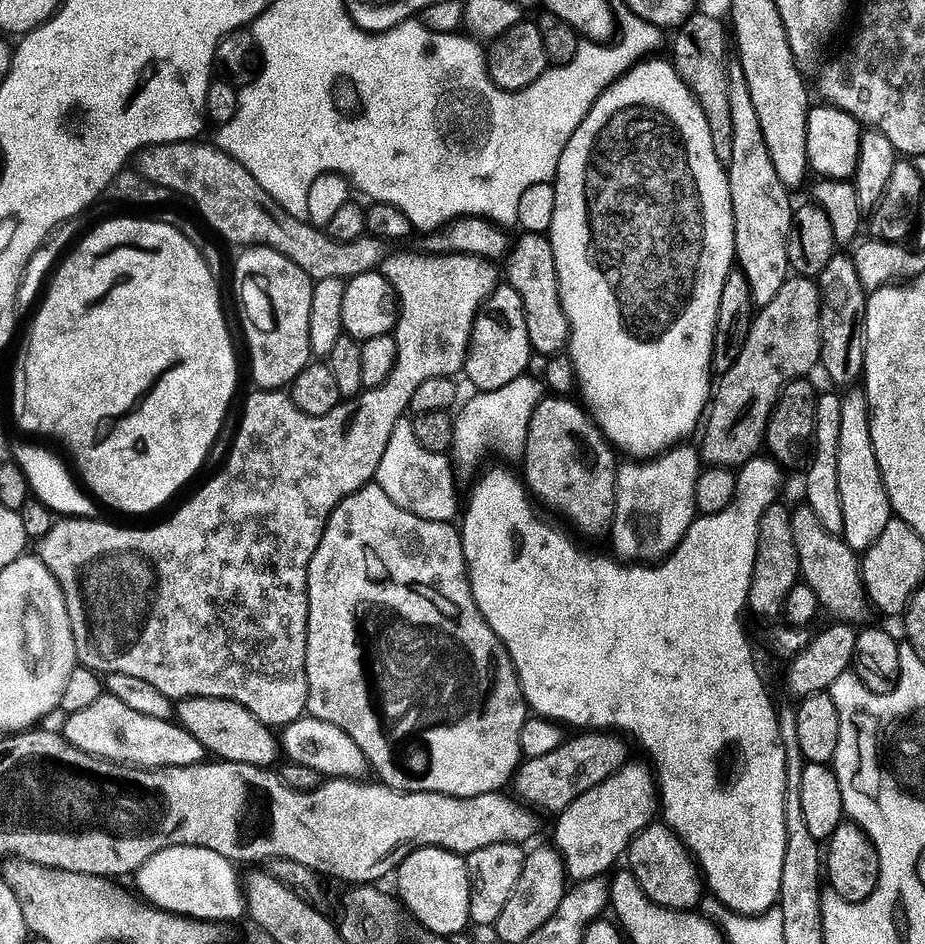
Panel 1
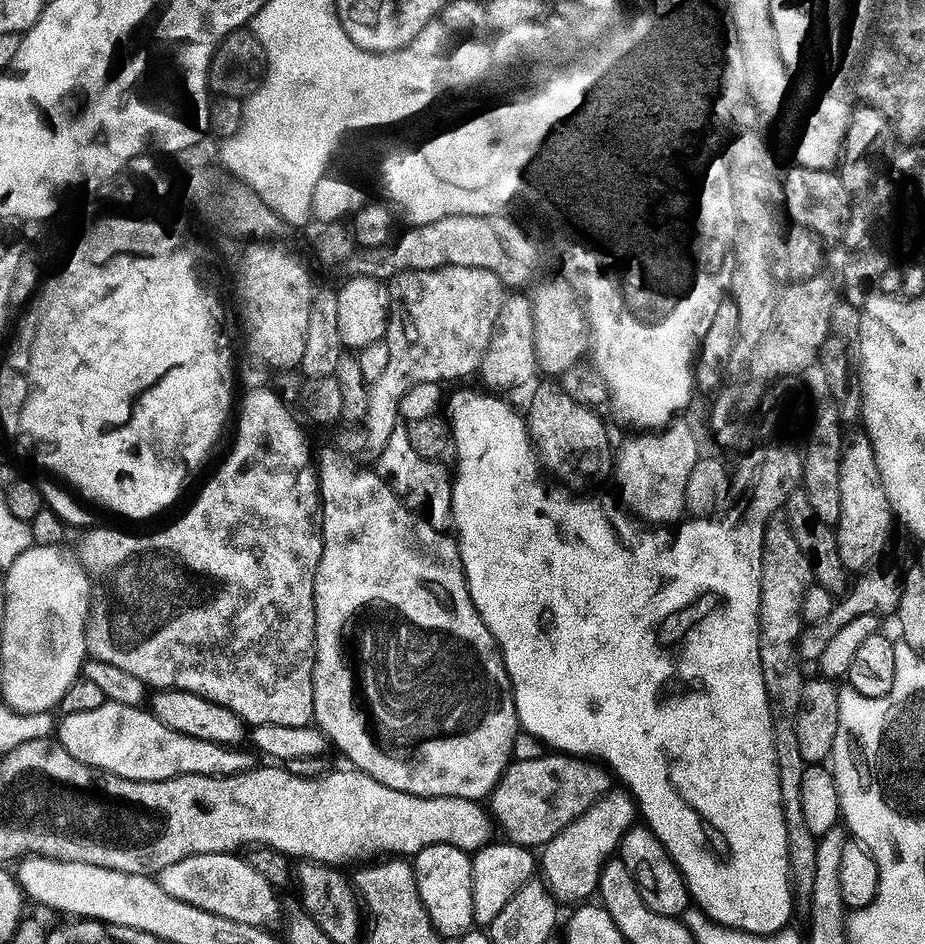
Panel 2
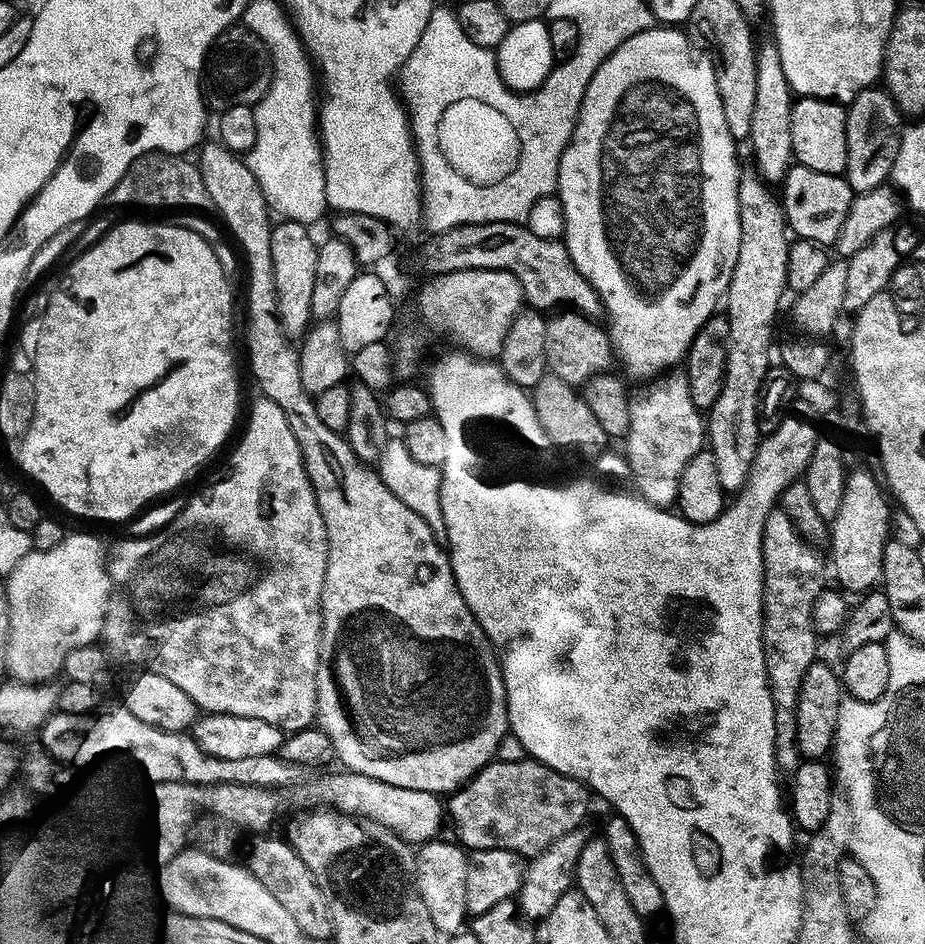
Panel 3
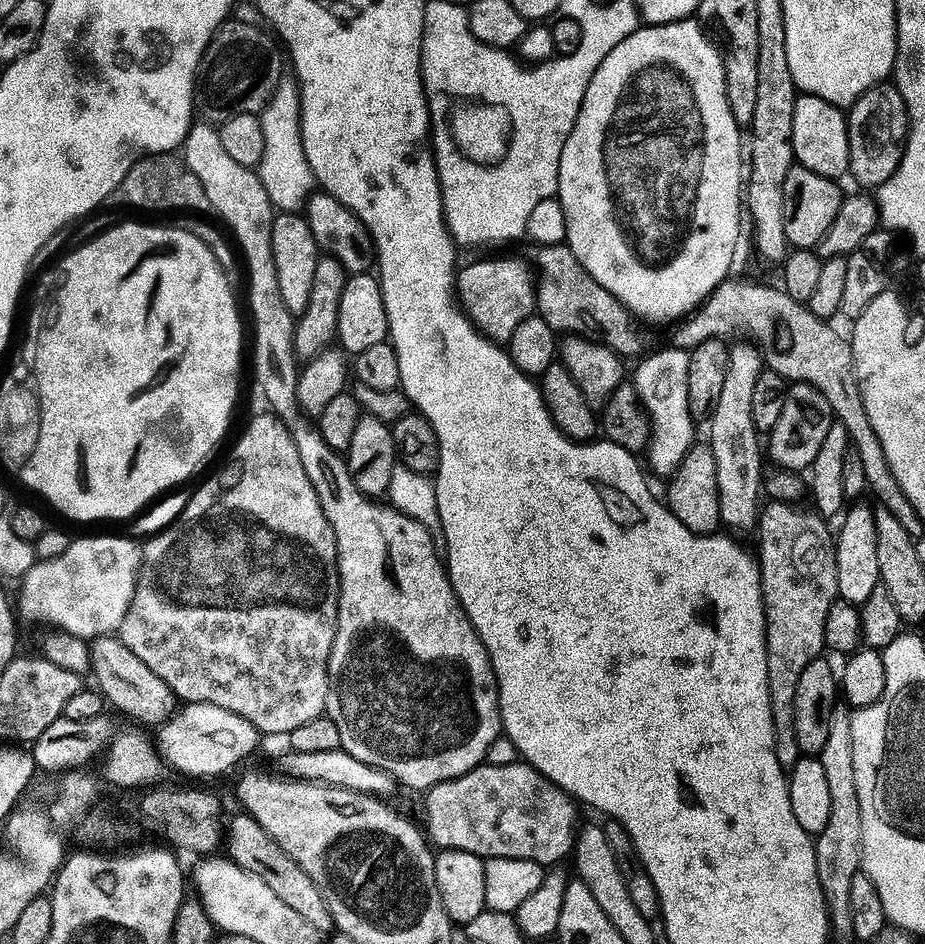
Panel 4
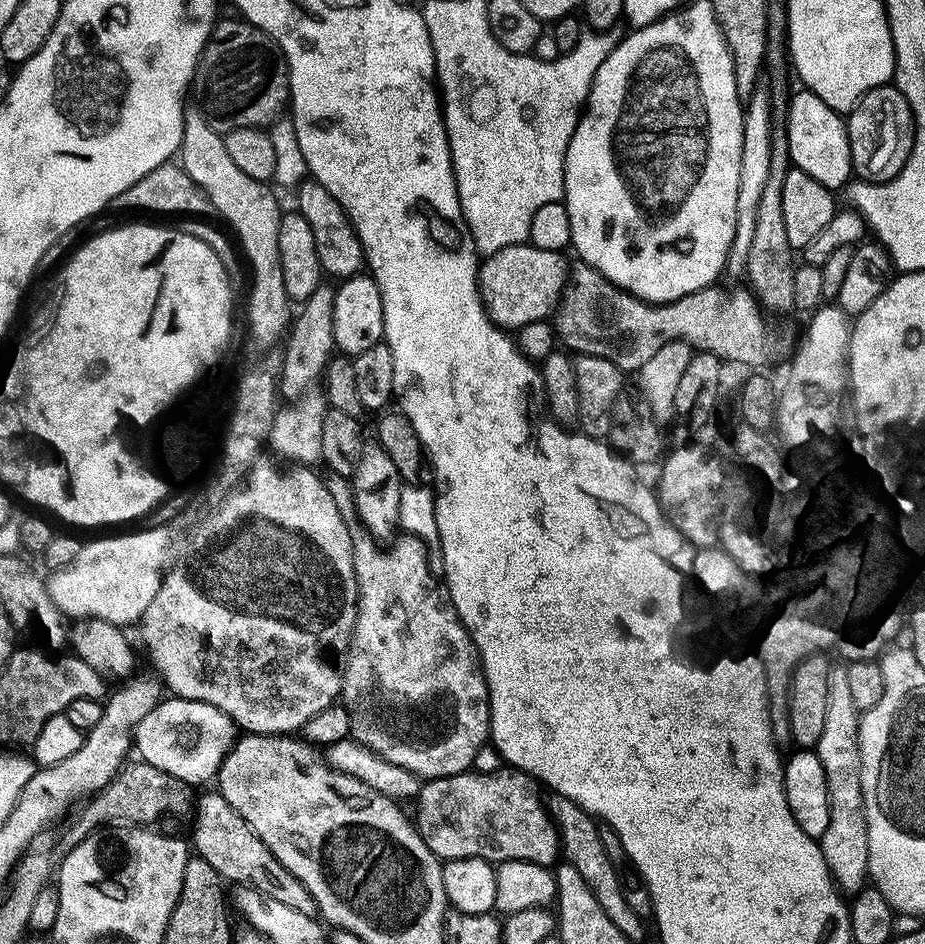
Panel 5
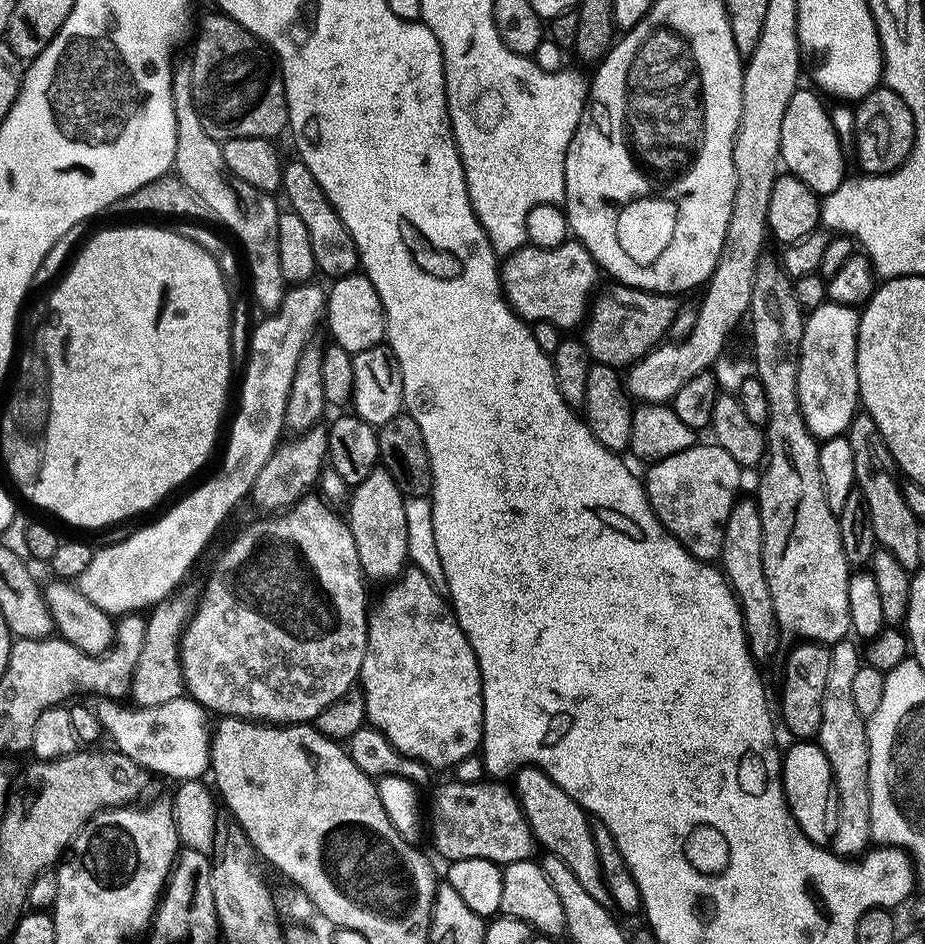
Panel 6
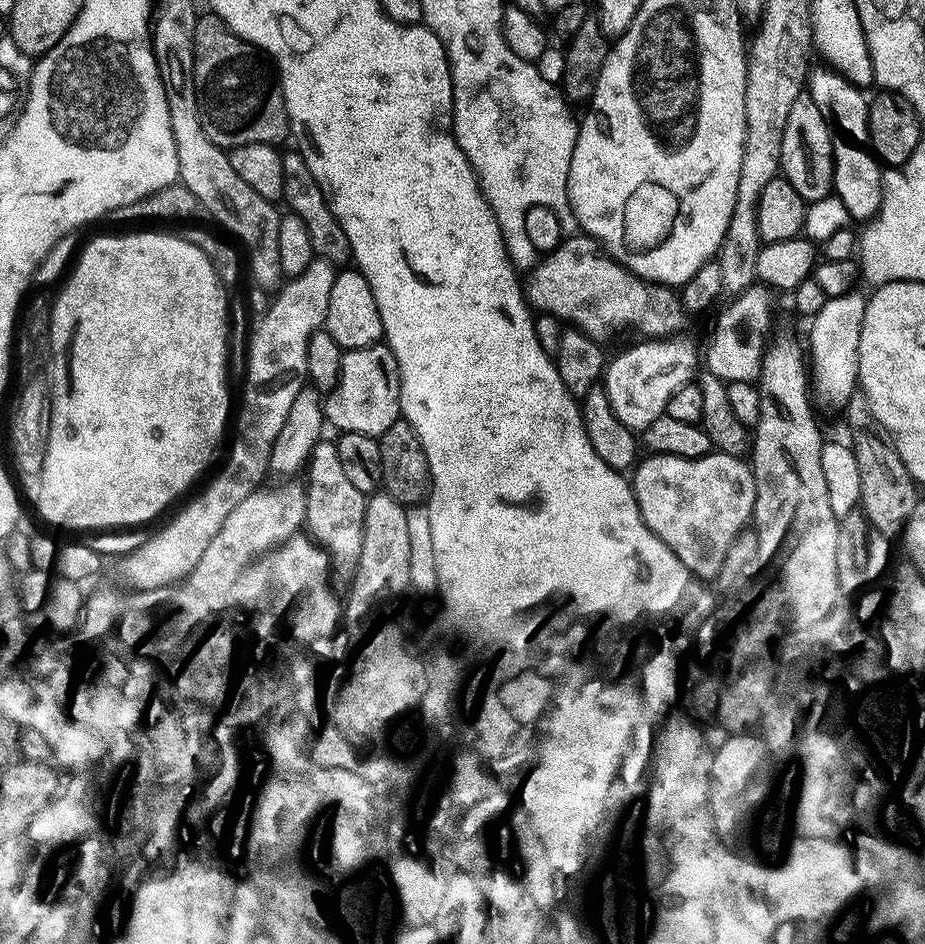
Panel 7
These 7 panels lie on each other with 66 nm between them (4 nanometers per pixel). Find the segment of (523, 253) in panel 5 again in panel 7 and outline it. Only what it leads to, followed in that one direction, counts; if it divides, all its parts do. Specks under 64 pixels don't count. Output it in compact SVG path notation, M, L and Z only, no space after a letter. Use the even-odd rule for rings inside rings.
M587 234L569 235L555 252L547 253L527 277L526 295L537 313L557 316L597 342L619 332L641 332L648 340L666 340L683 333L686 321L681 297L673 289L639 280Z

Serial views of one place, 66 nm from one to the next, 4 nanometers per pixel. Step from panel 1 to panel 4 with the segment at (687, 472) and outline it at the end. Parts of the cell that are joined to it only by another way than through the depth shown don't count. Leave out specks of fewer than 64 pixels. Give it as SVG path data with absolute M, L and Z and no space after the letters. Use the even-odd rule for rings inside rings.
M675 346L668 348L668 350L662 350L641 359L636 376L632 378L640 402L653 427L646 456L649 456L653 470L665 478L675 475L682 462L688 457L691 448L697 443L697 425L689 410L691 353L687 349Z

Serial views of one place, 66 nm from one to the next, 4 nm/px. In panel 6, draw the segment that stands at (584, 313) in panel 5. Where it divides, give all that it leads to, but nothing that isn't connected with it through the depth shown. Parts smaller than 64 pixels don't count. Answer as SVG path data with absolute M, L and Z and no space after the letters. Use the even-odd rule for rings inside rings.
M612 286L612 289L602 296L595 301L583 325L582 339L588 348L589 357L597 365L617 370L631 368L665 343L669 339L682 305L676 296L638 292L635 288L623 286Z

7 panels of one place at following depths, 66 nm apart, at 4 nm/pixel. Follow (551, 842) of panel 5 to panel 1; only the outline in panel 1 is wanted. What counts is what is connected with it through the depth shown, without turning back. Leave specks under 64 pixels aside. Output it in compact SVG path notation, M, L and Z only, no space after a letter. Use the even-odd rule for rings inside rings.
M592 730L575 736L578 737L567 739L547 756L525 759L517 768L512 788L525 805L540 812L562 813L582 794L601 785L629 761L628 742L617 733Z

